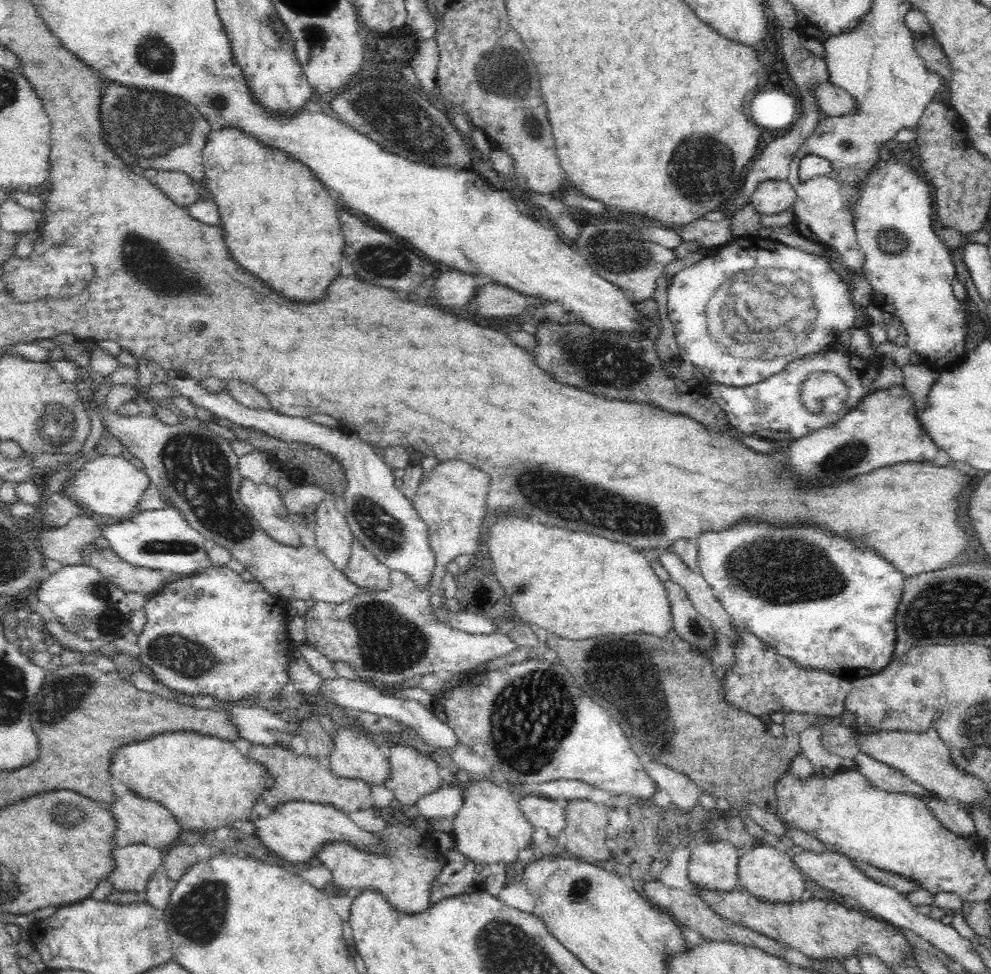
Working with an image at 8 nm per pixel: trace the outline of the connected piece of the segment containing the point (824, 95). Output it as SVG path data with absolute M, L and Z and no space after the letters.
M830 81L818 83L813 88L813 95L824 117L851 115L858 108L848 91Z

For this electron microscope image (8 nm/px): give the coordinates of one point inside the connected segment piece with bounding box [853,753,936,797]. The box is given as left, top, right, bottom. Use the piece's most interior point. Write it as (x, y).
(880, 775)

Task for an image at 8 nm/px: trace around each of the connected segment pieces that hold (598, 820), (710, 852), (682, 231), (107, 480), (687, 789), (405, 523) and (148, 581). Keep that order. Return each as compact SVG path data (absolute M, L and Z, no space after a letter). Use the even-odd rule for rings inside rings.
M588 799L568 800L565 806L565 852L572 852L574 857L587 863L595 863L596 860L610 860L612 854L606 847L606 830L610 822L610 804L596 804Z
M707 840L693 845L688 867L689 880L697 888L732 892L740 887L739 856L736 847L726 840Z
M730 217L722 219L720 222L710 222L707 219L693 221L691 224L673 225L662 228L673 230L683 241L700 241L701 249L710 252L711 250L732 243L736 236L732 228Z
M105 455L88 460L73 476L72 486L64 492L71 496L75 504L83 506L90 514L108 518L130 518L136 512L144 492L151 486L150 477L145 471L136 468L131 461L122 455Z
M644 760L643 767L655 782L656 788L670 795L670 804L676 807L679 813L689 813L699 802L700 788L683 772L654 760Z
M168 371L166 384L172 384L180 395L190 399L196 407L207 408L220 418L246 428L256 429L284 442L309 444L333 456L343 466L343 472L346 475L347 483L343 499L345 500L345 517L353 538L390 570L405 572L418 588L426 588L430 584L430 578L436 566L436 555L430 546L428 525L418 515L413 502L400 492L399 483L396 482L392 473L393 468L390 468L383 456L376 454L372 445L363 441L358 433L345 431L340 427L324 427L304 417L242 406L226 391L209 392L200 385L198 380L178 376L174 371Z
M90 544L82 548L81 554L82 564L97 568L106 580L112 584L117 584L124 592L140 592L149 597L162 590L162 586L164 586L164 582L166 581L162 578L160 571L128 564L116 555L111 548L100 550L99 548L95 548L93 544Z

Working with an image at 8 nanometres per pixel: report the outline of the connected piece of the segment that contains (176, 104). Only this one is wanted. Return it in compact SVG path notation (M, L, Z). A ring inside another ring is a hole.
M112 81L102 95L102 126L124 162L145 169L185 172L196 184L205 178L202 152L211 132L211 122L178 96L158 90L132 88Z

